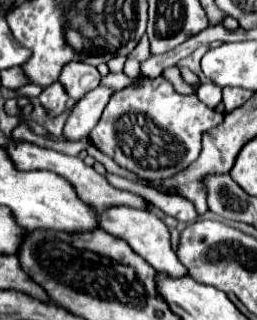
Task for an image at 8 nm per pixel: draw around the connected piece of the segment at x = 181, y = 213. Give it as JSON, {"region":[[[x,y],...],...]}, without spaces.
{"region":[[[107,172],[105,175],[106,179],[114,185],[114,187],[120,187],[120,189],[128,189],[140,197],[144,197],[146,201],[154,203],[158,209],[162,209],[166,215],[178,219],[178,221],[186,221],[186,223],[192,223],[196,221],[198,213],[196,213],[196,207],[180,197],[180,195],[164,195],[164,193],[158,193],[156,189],[150,189],[150,187],[144,187],[140,183],[134,183],[134,181],[128,181],[124,177],[118,175],[112,175],[112,173]]]}

